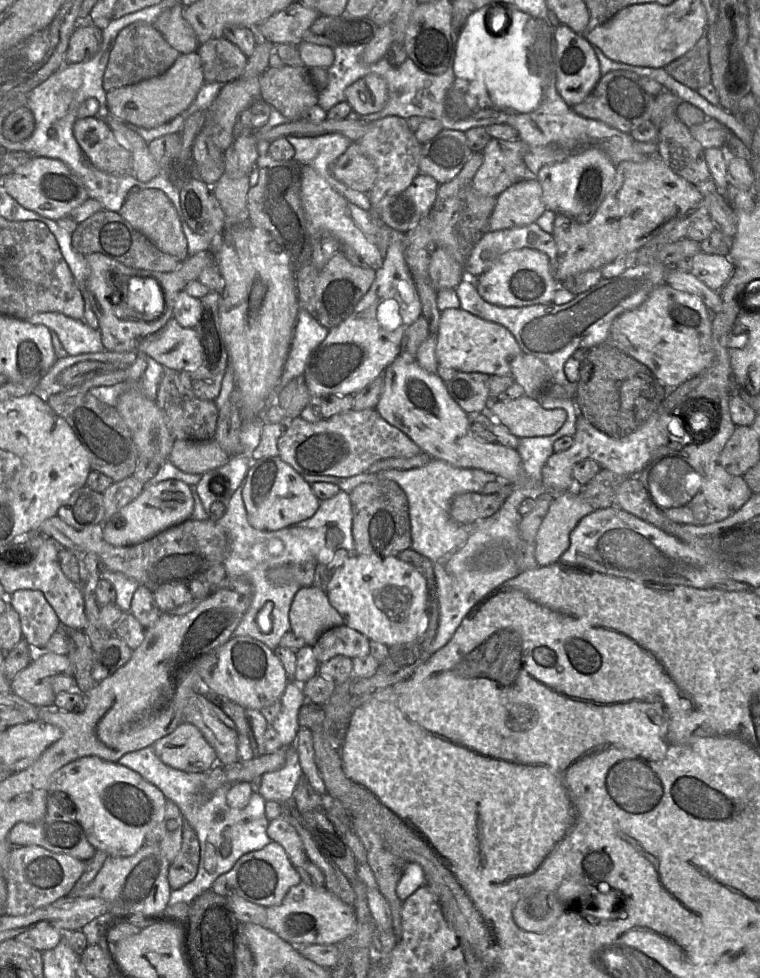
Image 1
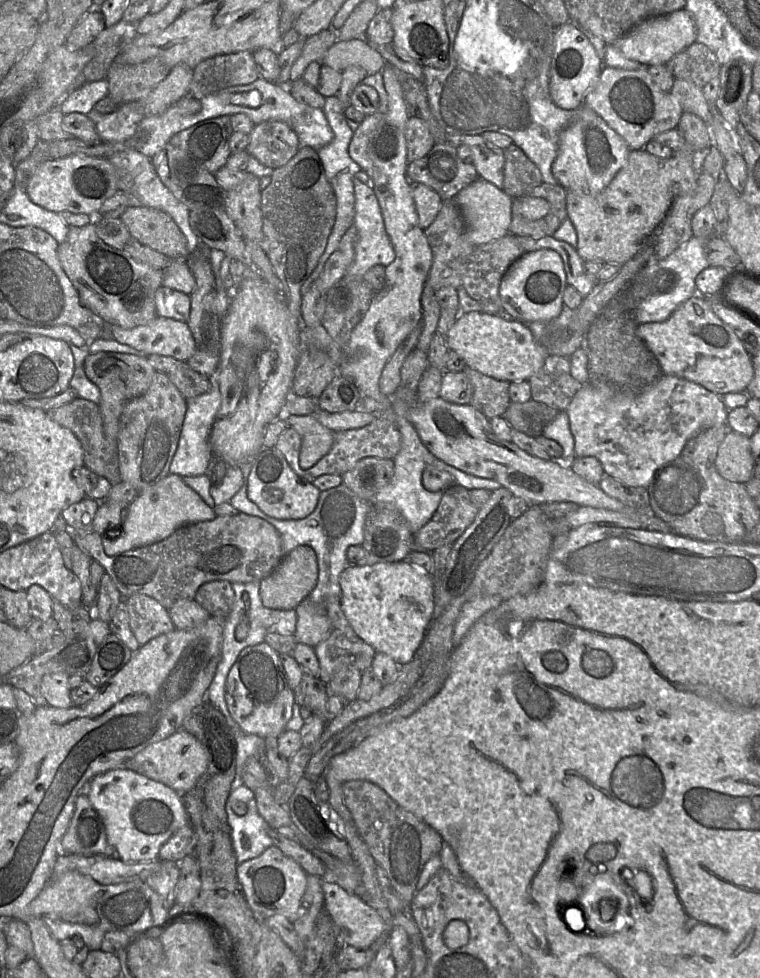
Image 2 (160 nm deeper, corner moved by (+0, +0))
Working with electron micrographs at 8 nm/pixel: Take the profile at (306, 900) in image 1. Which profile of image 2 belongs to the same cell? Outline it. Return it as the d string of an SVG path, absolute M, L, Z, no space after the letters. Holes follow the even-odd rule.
M322 880L324 909L339 930L341 944L368 949L386 931L381 916L354 893Z

